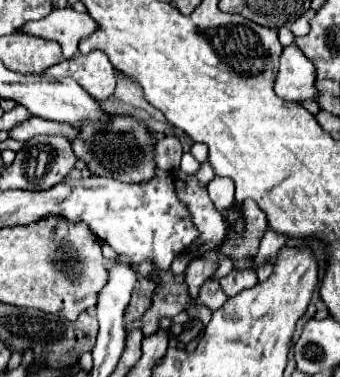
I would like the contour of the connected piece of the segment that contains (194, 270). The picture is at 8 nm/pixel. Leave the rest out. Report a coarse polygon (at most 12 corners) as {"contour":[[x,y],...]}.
{"contour":[[204,258],[190,262],[186,284],[192,298],[214,278],[218,264]]}

